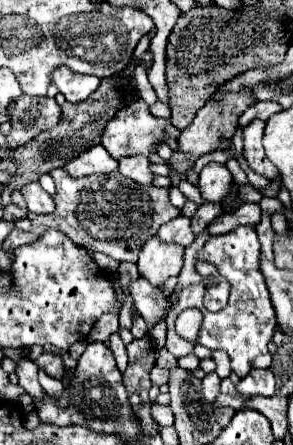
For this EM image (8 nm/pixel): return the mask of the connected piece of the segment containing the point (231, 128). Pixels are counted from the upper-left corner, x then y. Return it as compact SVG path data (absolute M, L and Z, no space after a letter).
M241 90L241 92L235 92L235 94L225 94L223 100L219 100L219 102L209 100L209 102L197 112L195 120L181 132L181 136L179 136L181 152L175 152L175 154L171 156L171 160L167 160L167 164L169 164L173 170L185 174L185 172L195 164L195 160L197 160L199 156L203 156L203 154L207 154L207 152L213 152L213 150L219 146L219 138L221 138L221 136L227 138L227 140L233 136L233 132L235 132L235 128L237 128L237 116L239 116L243 110L247 110L251 104L255 104L255 102L257 102L257 98L255 98L249 90Z

